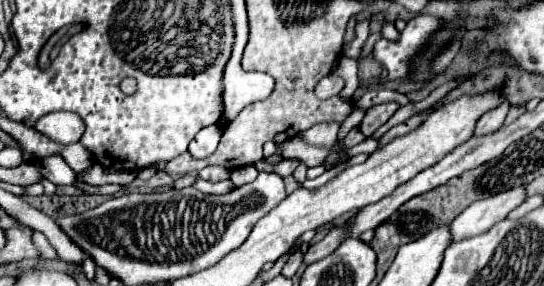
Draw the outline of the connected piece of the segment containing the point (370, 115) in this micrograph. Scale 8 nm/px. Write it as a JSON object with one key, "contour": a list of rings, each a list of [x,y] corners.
{"contour":[[[387,102],[387,104],[379,104],[379,106],[369,108],[369,110],[365,112],[363,122],[361,122],[361,132],[363,132],[363,136],[367,136],[367,138],[373,136],[375,130],[377,130],[379,126],[383,126],[383,124],[397,112],[397,108],[399,108],[397,102]]]}

